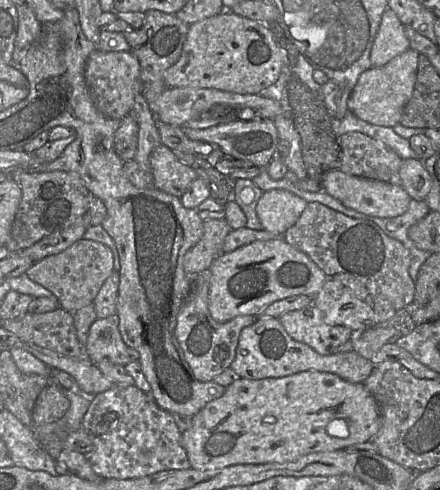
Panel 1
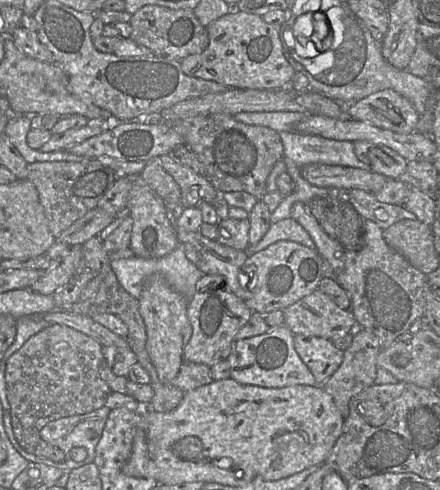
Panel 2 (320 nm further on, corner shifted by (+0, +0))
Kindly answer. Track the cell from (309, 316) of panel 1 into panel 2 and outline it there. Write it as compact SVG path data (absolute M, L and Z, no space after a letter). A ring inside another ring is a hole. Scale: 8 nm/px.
M296 334L293 344L317 385L323 385L342 363L344 351L335 347L329 339Z

